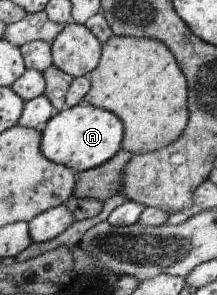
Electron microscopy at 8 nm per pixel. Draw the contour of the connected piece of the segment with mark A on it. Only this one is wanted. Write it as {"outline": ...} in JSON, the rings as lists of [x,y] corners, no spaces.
{"outline":[[[81,100],[72,108],[59,111],[47,120],[40,134],[39,152],[50,162],[79,174],[104,164],[117,154],[123,140],[123,124],[113,112]]]}

